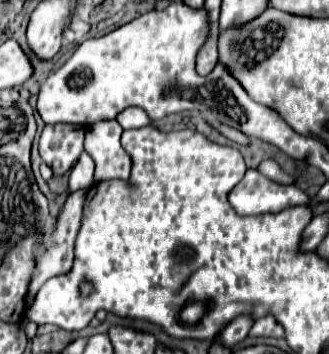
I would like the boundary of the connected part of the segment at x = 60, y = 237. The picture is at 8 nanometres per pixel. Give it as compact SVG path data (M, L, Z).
M90 187L72 193L68 197L66 205L62 207L58 221L56 221L56 229L52 231L44 253L40 253L36 257L36 271L38 273L34 273L32 283L30 283L32 293L36 293L46 279L60 275L72 267L74 239L76 239L78 229L80 229L82 205L84 205L88 191L90 191Z

